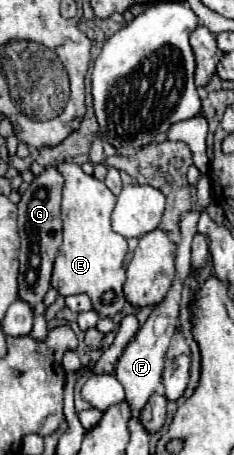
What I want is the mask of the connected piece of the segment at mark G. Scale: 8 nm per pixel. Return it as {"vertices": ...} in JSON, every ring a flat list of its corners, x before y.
{"vertices":[[58,165,46,167,28,189,22,193,18,203,18,231,22,239,20,247,20,273,18,273,18,299,36,307,44,301,44,295,50,289,50,273,52,263,56,259,58,247,62,243,62,219,60,219,60,199,62,199,62,185,64,177,58,171]]}

